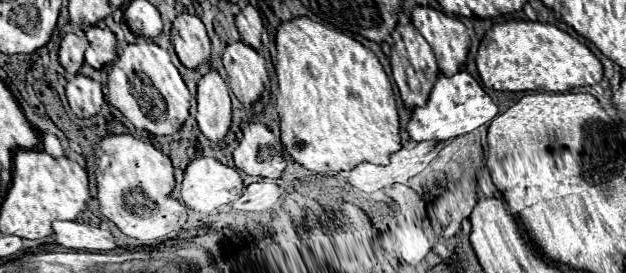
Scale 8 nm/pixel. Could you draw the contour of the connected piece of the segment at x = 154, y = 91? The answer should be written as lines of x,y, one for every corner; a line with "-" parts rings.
153,42
129,44
115,60
109,80
109,102
121,110
121,114
133,122
137,130
147,130
155,136
175,134
189,116
191,94
169,58
169,52

